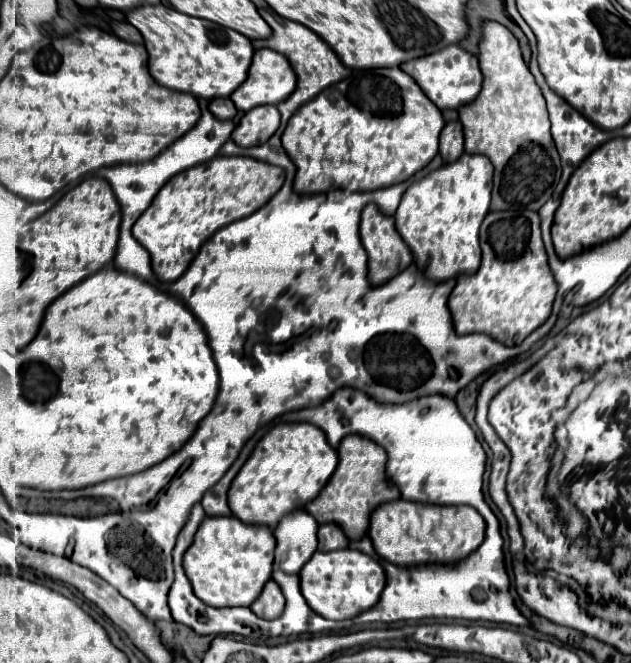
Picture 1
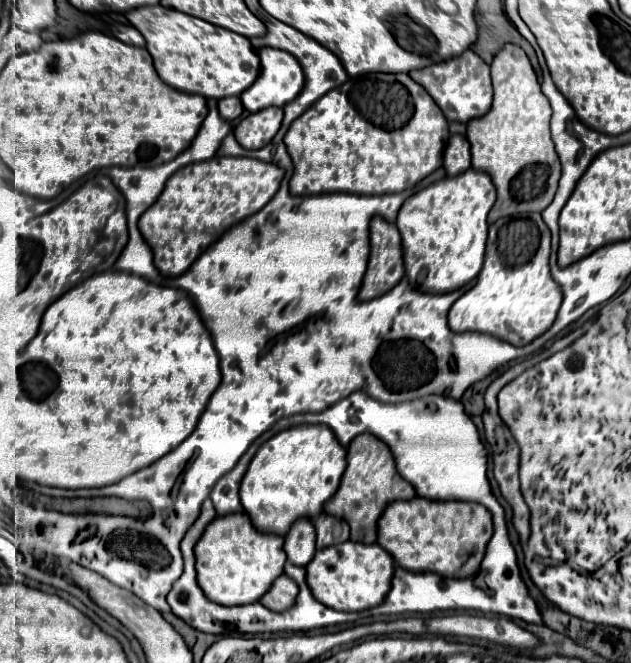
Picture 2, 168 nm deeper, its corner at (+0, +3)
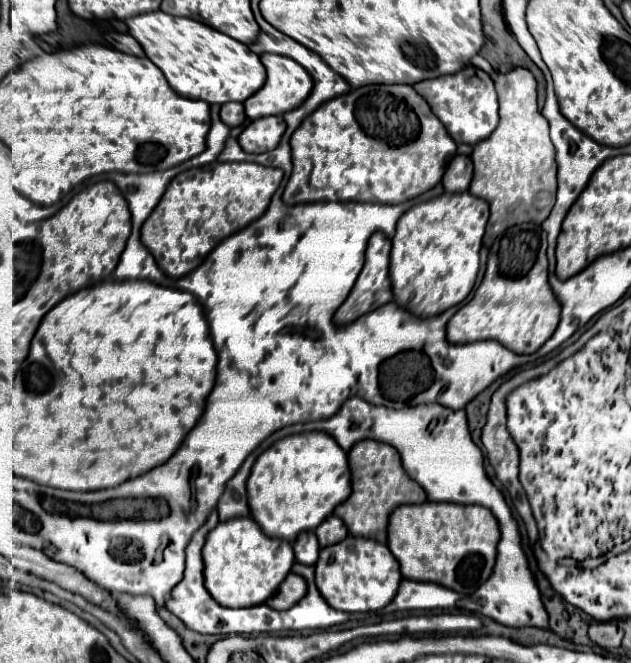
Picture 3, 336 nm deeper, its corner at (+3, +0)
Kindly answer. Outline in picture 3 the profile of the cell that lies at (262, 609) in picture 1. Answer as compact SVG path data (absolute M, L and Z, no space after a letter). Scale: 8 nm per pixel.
M290 573L290 575L282 581L282 585L278 587L278 591L266 601L266 605L272 607L272 609L278 609L278 611L290 609L292 605L296 605L296 603L306 595L306 589L308 589L308 587L306 587L304 577Z

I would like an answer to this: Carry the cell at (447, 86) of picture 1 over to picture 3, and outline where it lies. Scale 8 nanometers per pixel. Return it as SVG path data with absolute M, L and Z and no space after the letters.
M466 67L462 69L462 73L454 73L452 77L420 81L414 85L414 89L428 101L428 105L444 123L446 131L456 143L476 145L478 141L488 139L498 127L498 97L494 91L494 83L484 71L476 67Z

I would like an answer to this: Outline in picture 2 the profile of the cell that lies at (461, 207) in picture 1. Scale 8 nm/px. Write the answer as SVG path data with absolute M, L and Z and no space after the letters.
M469 168L409 196L397 216L403 238L405 276L423 292L453 292L471 282L481 266L487 240L487 214L495 202L495 186L487 172Z

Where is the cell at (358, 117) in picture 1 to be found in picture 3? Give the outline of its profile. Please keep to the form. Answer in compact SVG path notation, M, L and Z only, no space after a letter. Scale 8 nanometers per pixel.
M366 85L352 89L316 109L294 131L292 139L294 171L284 189L284 203L316 203L316 201L358 201L358 203L404 203L442 181L442 175L456 155L456 143L432 113L428 103L412 89L412 85Z

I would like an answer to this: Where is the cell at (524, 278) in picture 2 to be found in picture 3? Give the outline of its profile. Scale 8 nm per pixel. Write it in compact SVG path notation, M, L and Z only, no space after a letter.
M532 223L510 227L494 241L488 257L486 275L472 301L446 327L448 341L462 345L494 339L518 355L532 355L552 337L560 321L560 303L548 285L546 233Z

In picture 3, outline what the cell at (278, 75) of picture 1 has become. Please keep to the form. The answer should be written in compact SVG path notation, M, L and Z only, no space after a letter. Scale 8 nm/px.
M264 53L260 59L262 59L262 65L266 67L268 79L266 79L264 87L252 99L244 101L248 119L260 119L260 117L268 117L268 115L284 115L308 99L314 83L312 83L310 73L304 67L300 67L294 59L288 59L284 55L274 55L274 53Z

